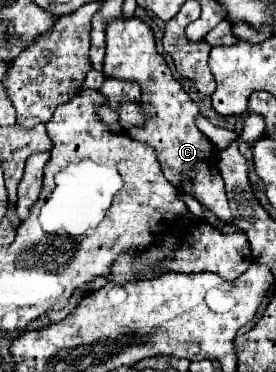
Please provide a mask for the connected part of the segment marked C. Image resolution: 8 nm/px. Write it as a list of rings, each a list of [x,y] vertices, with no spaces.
[[[118,17],[106,23],[106,63],[104,73],[116,79],[136,81],[142,87],[142,103],[156,109],[156,117],[146,115],[144,127],[132,127],[128,137],[134,141],[148,143],[158,157],[160,169],[166,179],[178,187],[184,195],[198,199],[204,207],[218,215],[220,221],[232,223],[224,181],[214,165],[214,149],[206,135],[196,127],[198,107],[182,89],[182,85],[172,77],[164,57],[156,51],[156,41],[150,27],[138,17]]]

